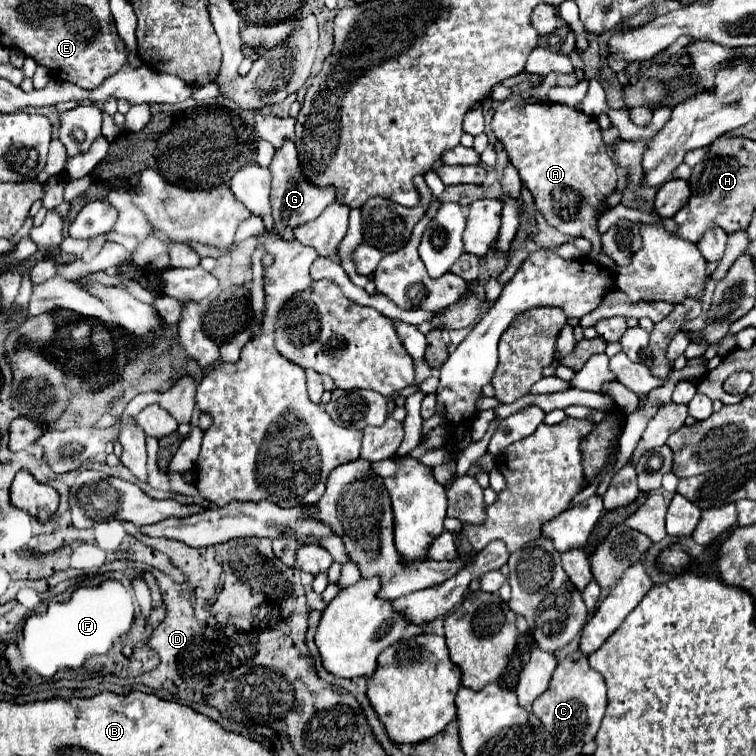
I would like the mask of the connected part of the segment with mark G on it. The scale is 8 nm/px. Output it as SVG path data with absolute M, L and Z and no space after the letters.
M285 141L273 155L273 161L269 165L271 171L271 207L273 207L273 219L275 219L275 227L279 229L279 233L283 231L283 227L297 227L303 225L311 219L315 219L323 207L327 207L331 201L335 201L335 187L325 185L319 187L315 183L311 183L297 159L297 147L293 141Z

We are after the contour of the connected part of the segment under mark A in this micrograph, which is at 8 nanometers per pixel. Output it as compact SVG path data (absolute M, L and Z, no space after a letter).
M505 99L495 111L493 131L497 139L503 141L513 167L519 171L521 181L533 193L535 205L547 223L569 237L589 239L593 243L589 257L597 259L601 251L601 233L597 229L599 211L607 207L609 195L617 189L617 169L615 163L611 163L611 155L607 155L607 145L601 139L601 127L597 119L559 103L517 103L513 99Z

